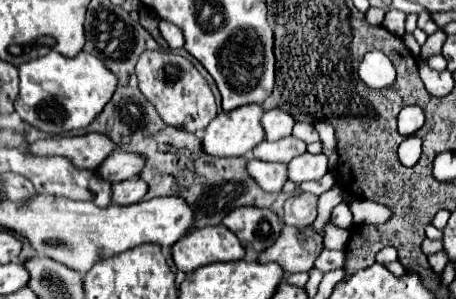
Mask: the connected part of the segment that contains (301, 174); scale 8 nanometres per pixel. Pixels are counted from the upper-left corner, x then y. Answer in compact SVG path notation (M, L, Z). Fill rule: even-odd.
M302 154L288 164L288 180L302 184L304 180L318 180L328 172L328 158L324 154Z

